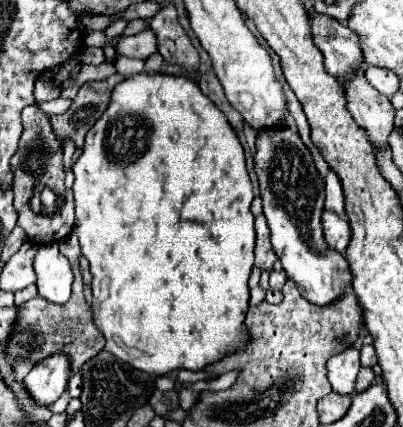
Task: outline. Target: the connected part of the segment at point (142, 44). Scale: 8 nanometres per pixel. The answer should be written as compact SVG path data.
M145 28L143 32L129 36L129 38L121 38L119 42L119 52L121 56L129 56L129 58L149 58L151 54L157 52L157 38L151 32L151 28Z

